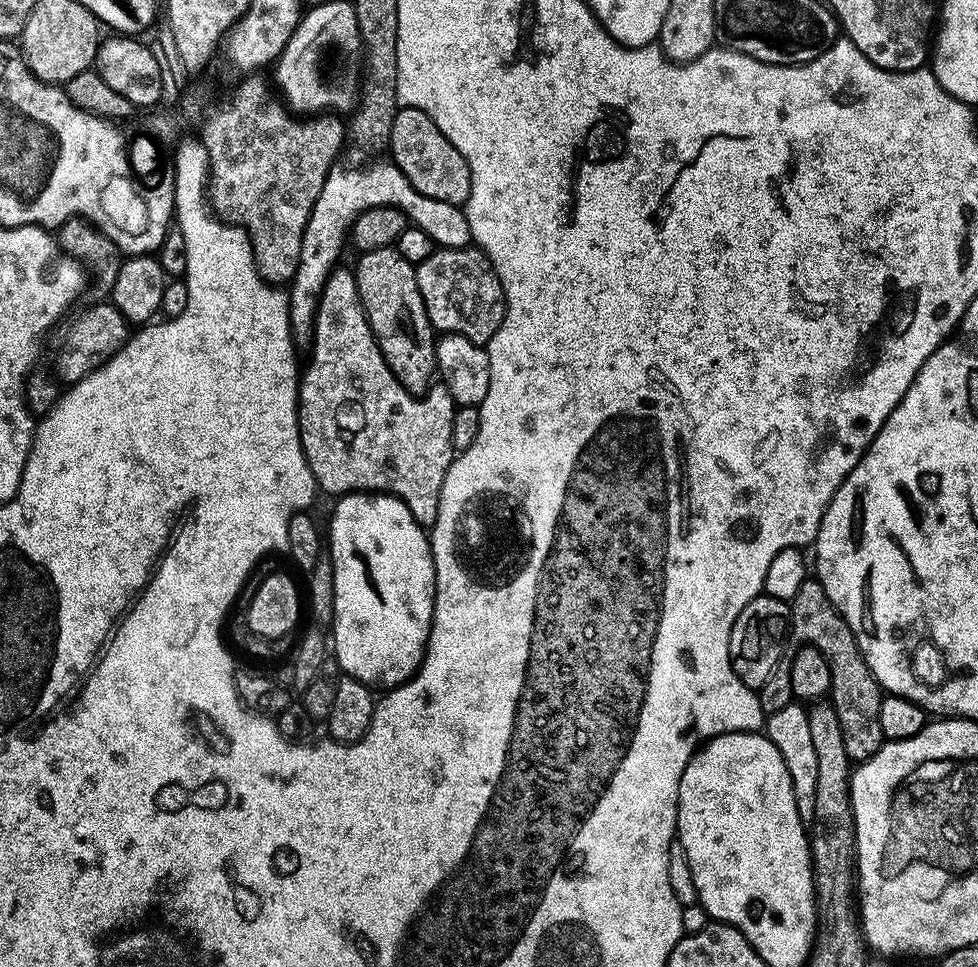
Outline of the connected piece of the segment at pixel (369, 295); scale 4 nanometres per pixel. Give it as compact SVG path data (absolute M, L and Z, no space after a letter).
M396 246L370 249L360 258L354 264L358 294L386 362L408 392L427 393L433 387L432 379L438 376L438 333L426 314L422 290L418 290L416 265L402 258Z

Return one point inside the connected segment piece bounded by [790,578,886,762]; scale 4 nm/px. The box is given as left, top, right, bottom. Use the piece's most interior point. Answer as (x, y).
(856, 696)

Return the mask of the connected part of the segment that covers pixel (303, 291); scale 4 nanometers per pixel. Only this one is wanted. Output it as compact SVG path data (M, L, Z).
M391 159L376 160L373 164L333 164L322 186L322 194L318 194L314 210L306 222L306 230L302 234L302 254L290 281L292 335L297 345L311 345L320 296L333 268L337 267L339 260L336 259L344 248L344 242L346 246L357 216L370 207L384 205L396 205L403 209L409 221L415 227L426 230L426 234L430 234L430 238L441 248L466 248L473 243L470 222L466 220L463 207L418 194L418 190L410 186L406 174L402 174Z

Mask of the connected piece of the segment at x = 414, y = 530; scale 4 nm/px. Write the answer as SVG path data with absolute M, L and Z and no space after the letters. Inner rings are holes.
M349 492L335 501L336 509L332 512L332 521L326 524L326 544L332 553L330 559L334 574L334 606L332 607L332 623L330 625L330 644L336 648L336 660L340 663L341 673L360 680L373 690L387 690L404 684L420 669L424 660L424 653L428 650L428 636L432 633L432 615L436 601L436 567L432 557L432 542L429 533L420 527L404 505L403 500L391 494L377 494L375 492Z

